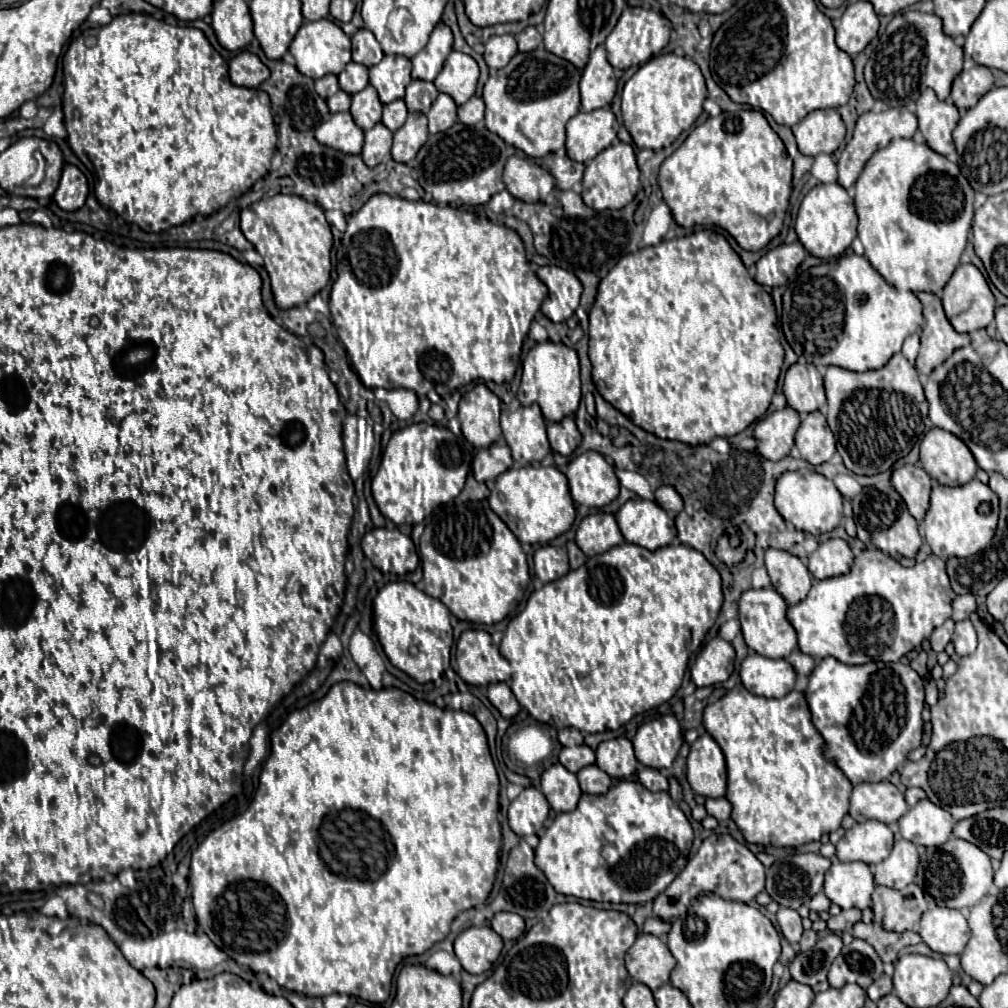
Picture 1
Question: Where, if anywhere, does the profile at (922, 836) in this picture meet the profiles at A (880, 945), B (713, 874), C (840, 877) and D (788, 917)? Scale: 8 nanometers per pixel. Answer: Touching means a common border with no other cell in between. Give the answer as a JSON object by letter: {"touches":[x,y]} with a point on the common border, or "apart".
{"A":"apart","B":"apart","C":"apart","D":"apart"}

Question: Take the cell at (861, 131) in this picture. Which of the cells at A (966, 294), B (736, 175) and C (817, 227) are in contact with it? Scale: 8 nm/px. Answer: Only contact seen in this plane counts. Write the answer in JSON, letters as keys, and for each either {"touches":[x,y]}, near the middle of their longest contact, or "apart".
{"A":"apart","B":"apart","C":{"touches":[843,186]}}

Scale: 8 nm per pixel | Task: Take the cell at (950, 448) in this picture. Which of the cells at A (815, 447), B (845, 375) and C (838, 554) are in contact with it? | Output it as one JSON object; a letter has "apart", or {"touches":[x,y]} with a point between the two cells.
{"A":"apart","B":{"touches":[923,434]},"C":"apart"}

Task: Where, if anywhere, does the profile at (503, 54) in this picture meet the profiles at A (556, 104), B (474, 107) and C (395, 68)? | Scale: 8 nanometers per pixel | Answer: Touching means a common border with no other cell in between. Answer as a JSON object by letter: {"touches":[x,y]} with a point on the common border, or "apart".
{"A":{"touches":[506,64]},"B":"apart","C":"apart"}

